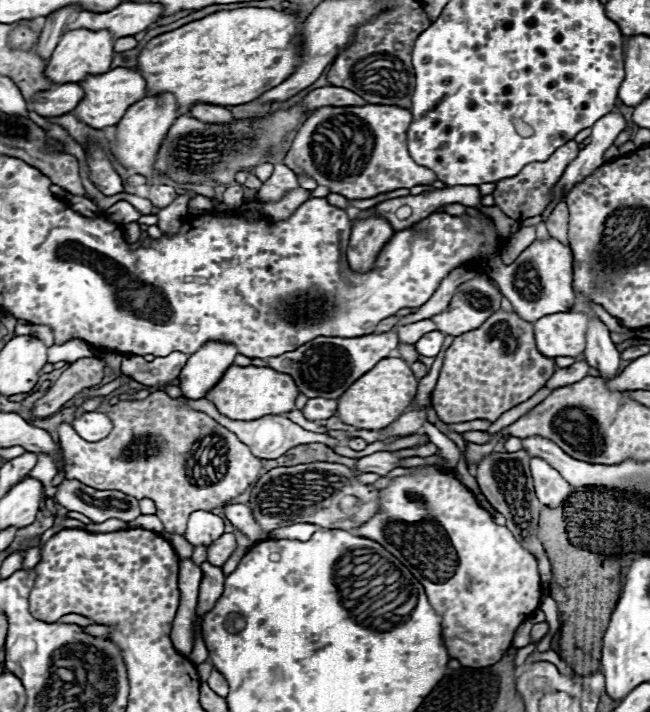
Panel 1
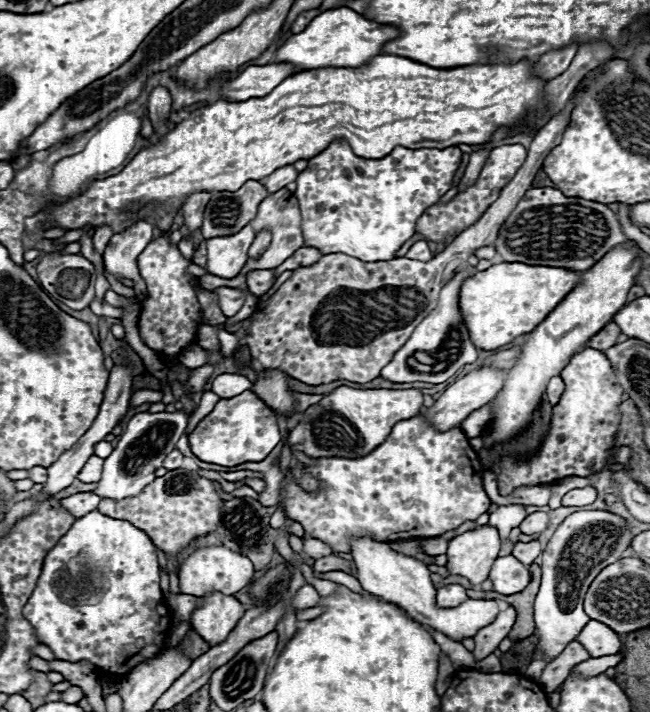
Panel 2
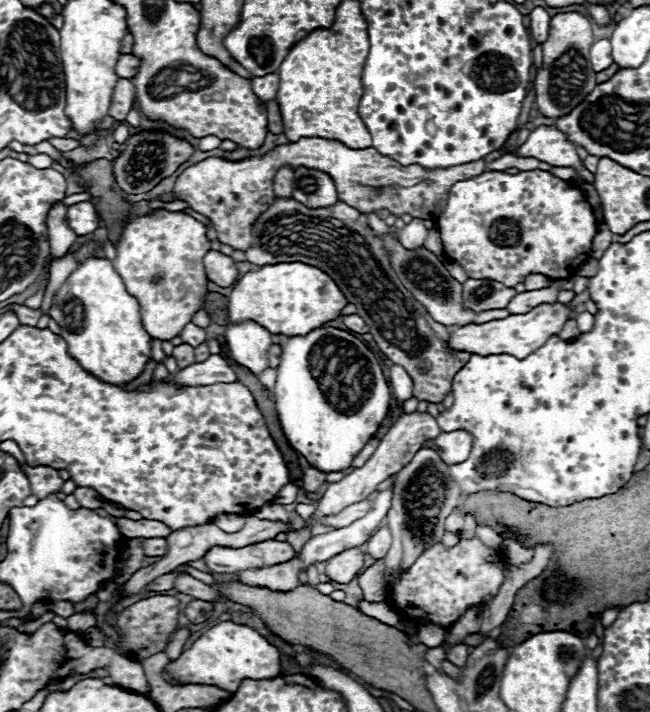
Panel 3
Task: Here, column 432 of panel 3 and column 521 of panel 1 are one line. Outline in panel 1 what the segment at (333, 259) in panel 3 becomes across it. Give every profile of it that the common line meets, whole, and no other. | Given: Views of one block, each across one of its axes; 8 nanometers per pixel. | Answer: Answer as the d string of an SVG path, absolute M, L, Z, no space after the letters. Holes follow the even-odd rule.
M500 310L478 330L456 336L446 348L440 378L432 392L432 408L448 424L470 420L494 422L544 388L556 370L556 362L536 350L532 324L514 312L506 314Z

